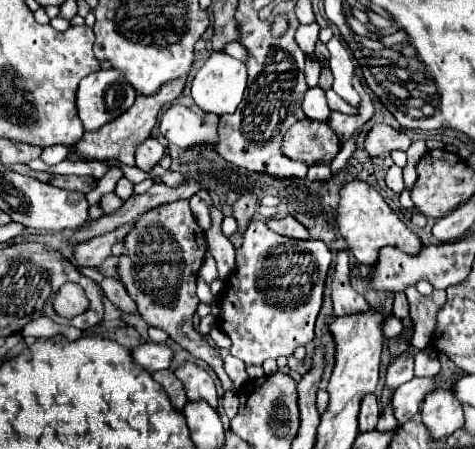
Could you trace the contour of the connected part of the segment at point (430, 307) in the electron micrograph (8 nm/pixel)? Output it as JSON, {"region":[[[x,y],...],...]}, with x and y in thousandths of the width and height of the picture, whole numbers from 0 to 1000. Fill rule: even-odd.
{"region":[[[874,639],[853,648],[861,679],[865,679],[865,710],[874,728],[874,751],[865,755],[865,768],[878,777],[895,777],[916,742],[916,715],[920,697],[939,673],[937,646],[914,646],[914,650],[891,661],[874,648]]]}

